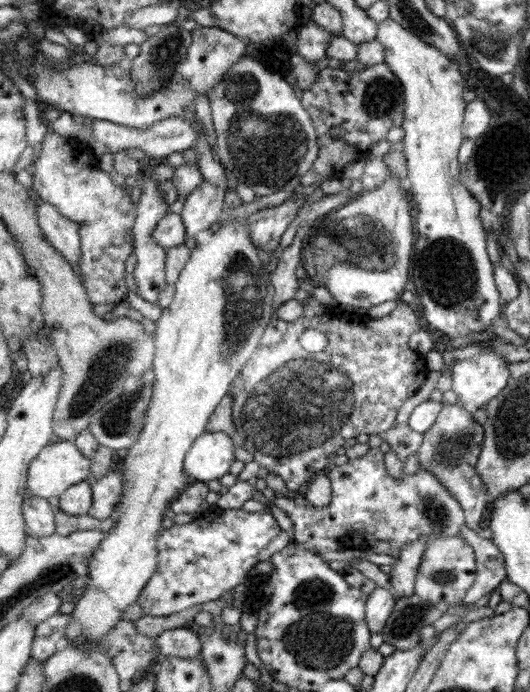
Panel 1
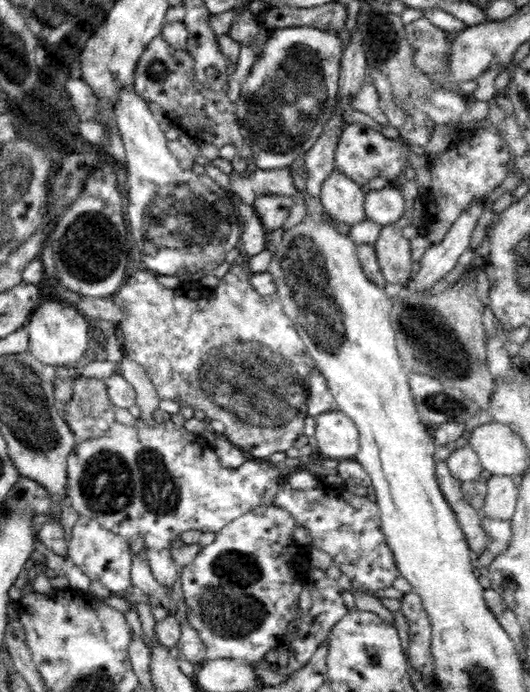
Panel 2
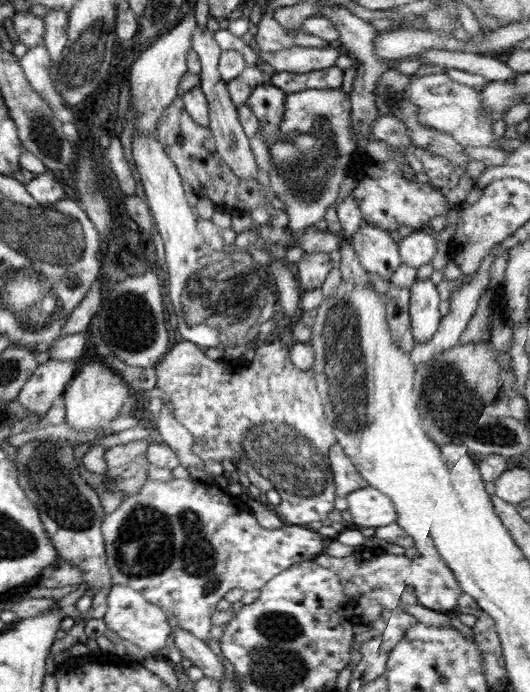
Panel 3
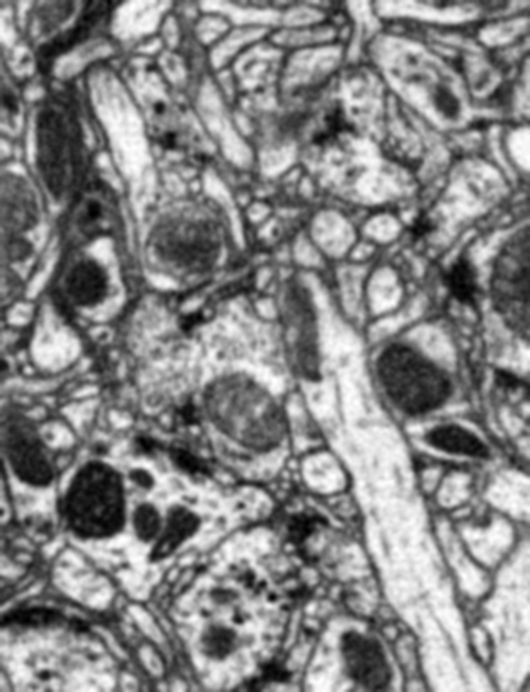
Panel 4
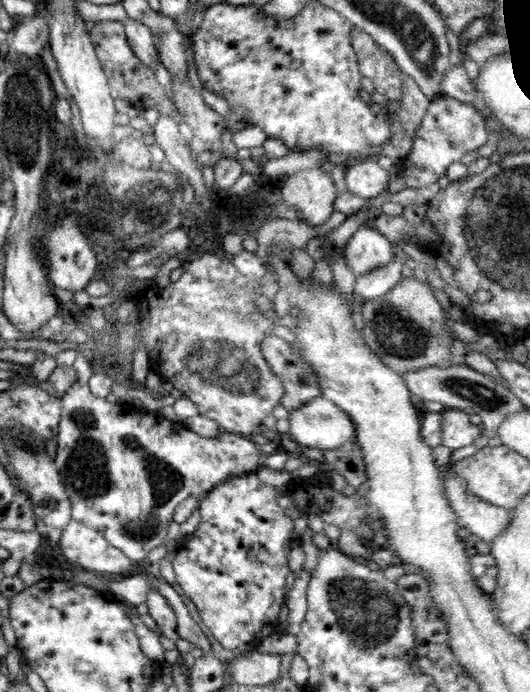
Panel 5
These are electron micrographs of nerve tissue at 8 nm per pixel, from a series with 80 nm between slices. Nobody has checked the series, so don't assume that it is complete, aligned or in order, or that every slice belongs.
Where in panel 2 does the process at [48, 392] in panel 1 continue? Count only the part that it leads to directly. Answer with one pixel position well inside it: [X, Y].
[514, 574]

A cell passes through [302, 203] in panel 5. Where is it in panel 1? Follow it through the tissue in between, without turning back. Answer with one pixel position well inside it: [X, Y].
[202, 208]

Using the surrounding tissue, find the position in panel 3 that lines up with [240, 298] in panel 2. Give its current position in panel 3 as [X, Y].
[272, 372]

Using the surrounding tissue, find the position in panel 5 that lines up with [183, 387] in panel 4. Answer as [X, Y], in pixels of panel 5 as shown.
[152, 349]

